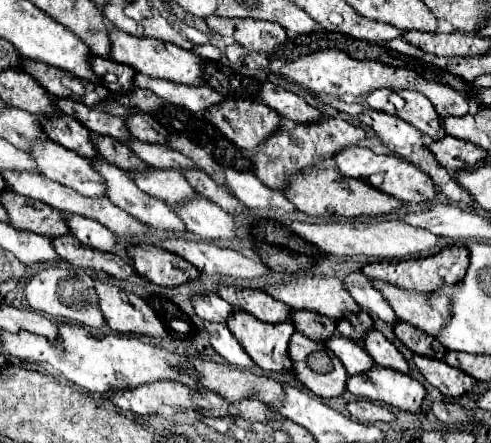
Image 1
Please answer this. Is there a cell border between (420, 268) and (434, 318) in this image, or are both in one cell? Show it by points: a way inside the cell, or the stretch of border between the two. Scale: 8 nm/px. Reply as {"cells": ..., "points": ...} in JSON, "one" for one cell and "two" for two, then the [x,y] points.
{"cells":"two","points":[[371,279],[385,280],[400,286],[400,288],[415,290],[424,294],[436,292],[436,290],[441,290],[445,286],[448,287]]}

